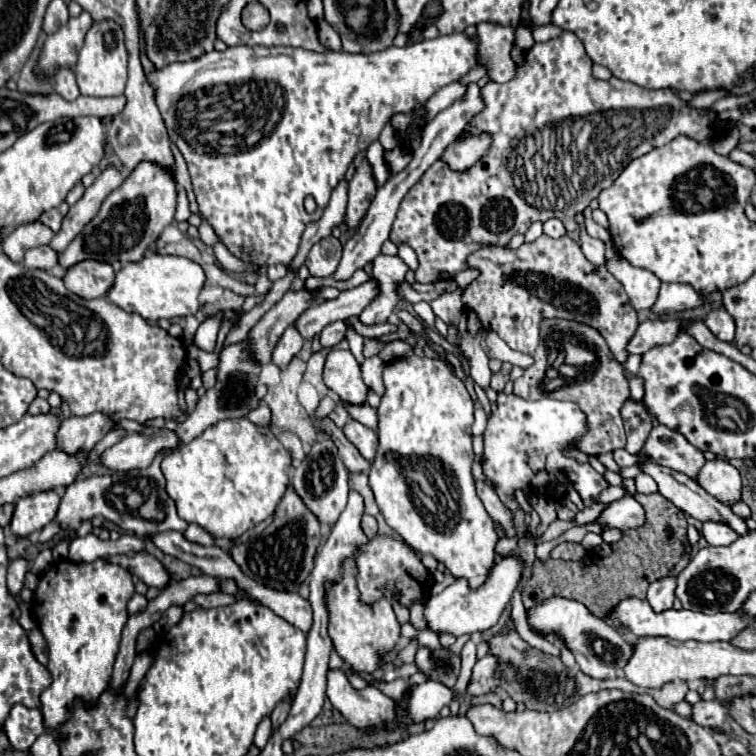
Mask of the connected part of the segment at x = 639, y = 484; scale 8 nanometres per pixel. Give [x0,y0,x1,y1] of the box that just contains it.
[635,475,658,494]

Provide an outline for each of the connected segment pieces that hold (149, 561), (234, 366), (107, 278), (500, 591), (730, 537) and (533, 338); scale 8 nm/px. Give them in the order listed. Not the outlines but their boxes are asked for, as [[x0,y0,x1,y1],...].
[[107,553,171,589],[175,341,265,445],[63,259,115,299],[425,553,525,637],[701,521,737,545],[463,235,637,365]]

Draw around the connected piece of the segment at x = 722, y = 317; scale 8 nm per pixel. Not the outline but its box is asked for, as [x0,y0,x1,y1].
[705,307,735,343]

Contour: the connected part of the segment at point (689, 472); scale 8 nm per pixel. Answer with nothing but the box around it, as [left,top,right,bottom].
[645,425,705,481]

